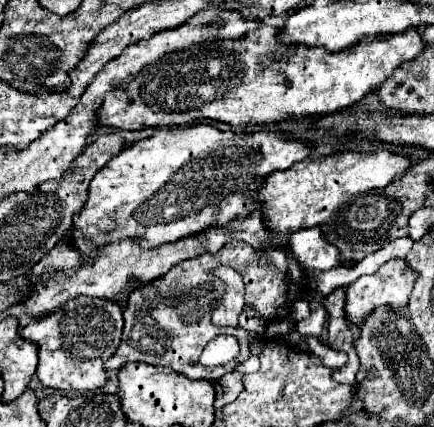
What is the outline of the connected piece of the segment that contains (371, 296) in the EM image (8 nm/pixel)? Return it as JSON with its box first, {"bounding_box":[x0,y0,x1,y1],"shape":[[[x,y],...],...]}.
{"bounding_box":[346,259,418,327],"shape":[[[390,259],[386,261],[374,275],[362,275],[358,277],[354,283],[350,283],[346,287],[346,319],[348,323],[362,327],[364,321],[370,317],[370,313],[376,307],[388,307],[390,311],[404,315],[408,311],[408,301],[410,301],[410,293],[414,289],[414,283],[418,279],[418,273],[404,261],[404,259]]]}

